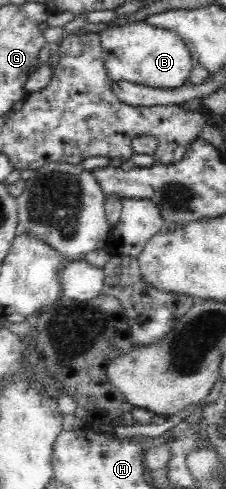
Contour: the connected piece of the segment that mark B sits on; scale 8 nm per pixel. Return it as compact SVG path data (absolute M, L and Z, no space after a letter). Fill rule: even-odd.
M138 21L102 26L98 35L103 65L110 81L128 81L159 89L177 89L188 84L193 58L179 34Z

